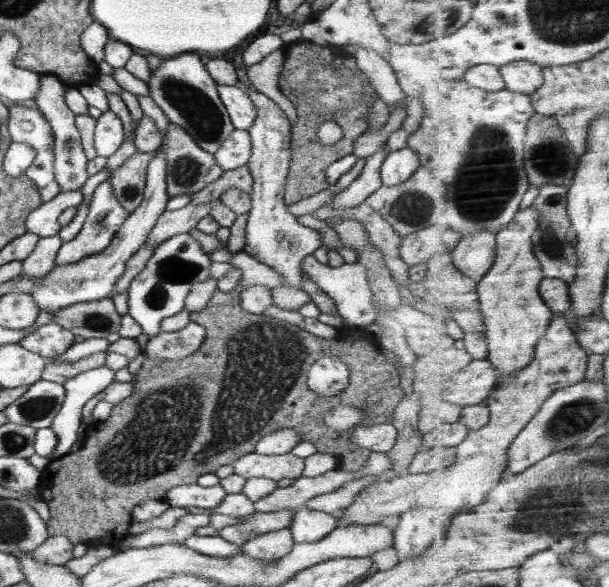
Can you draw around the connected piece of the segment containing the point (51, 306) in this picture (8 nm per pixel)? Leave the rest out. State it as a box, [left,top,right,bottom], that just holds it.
[29,96,169,311]

